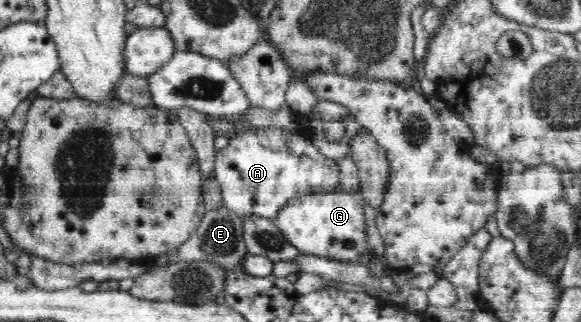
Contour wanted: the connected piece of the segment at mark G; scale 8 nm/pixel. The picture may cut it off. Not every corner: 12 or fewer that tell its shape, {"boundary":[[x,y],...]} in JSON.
{"boundary":[[361,192],[294,197],[274,225],[302,254],[358,263]]}

